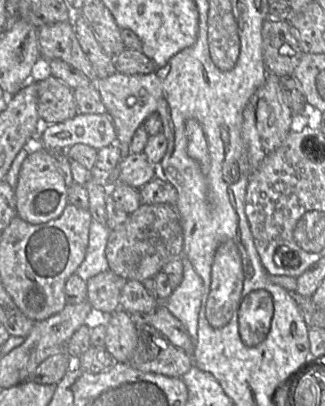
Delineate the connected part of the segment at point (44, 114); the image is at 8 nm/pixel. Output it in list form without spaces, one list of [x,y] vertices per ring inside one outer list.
[[[50,73],[44,79],[35,81],[37,86],[37,112],[42,126],[56,124],[73,118],[78,113],[73,89]]]

